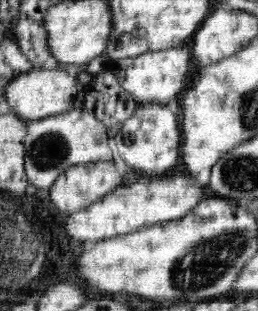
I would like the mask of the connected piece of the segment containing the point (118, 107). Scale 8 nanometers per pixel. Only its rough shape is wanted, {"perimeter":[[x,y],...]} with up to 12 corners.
{"perimeter":[[111,68],[94,75],[83,108],[115,137],[138,103]]}

